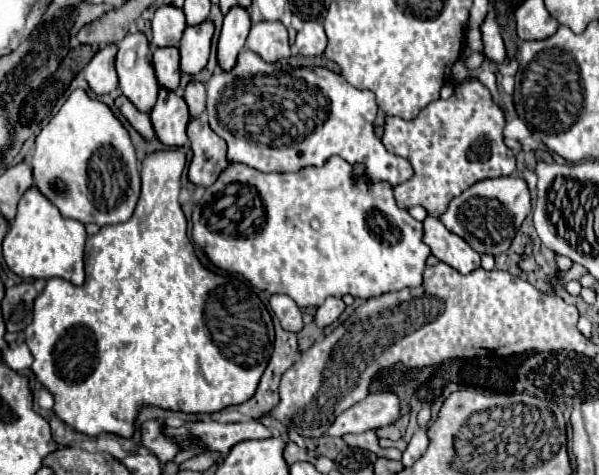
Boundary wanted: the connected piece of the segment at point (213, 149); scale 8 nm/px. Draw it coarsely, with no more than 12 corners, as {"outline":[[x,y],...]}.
{"outline":[[191,118],[189,180],[211,186],[227,168],[227,144]]}

